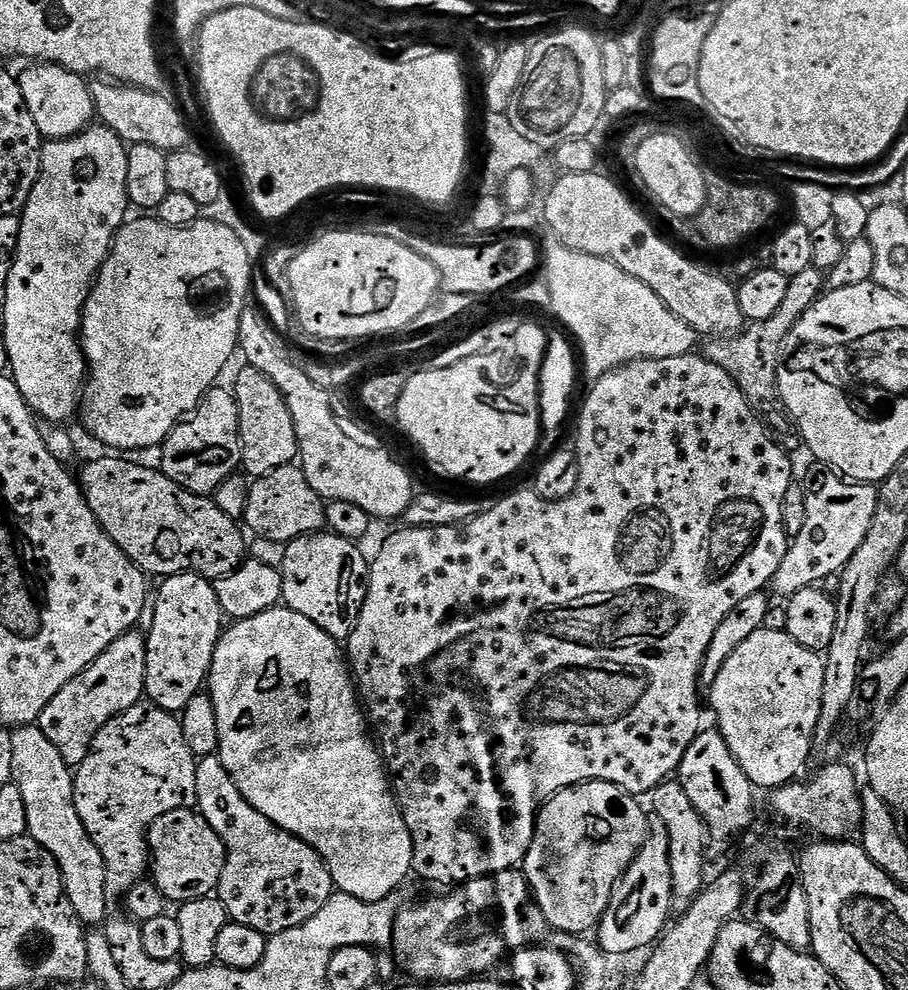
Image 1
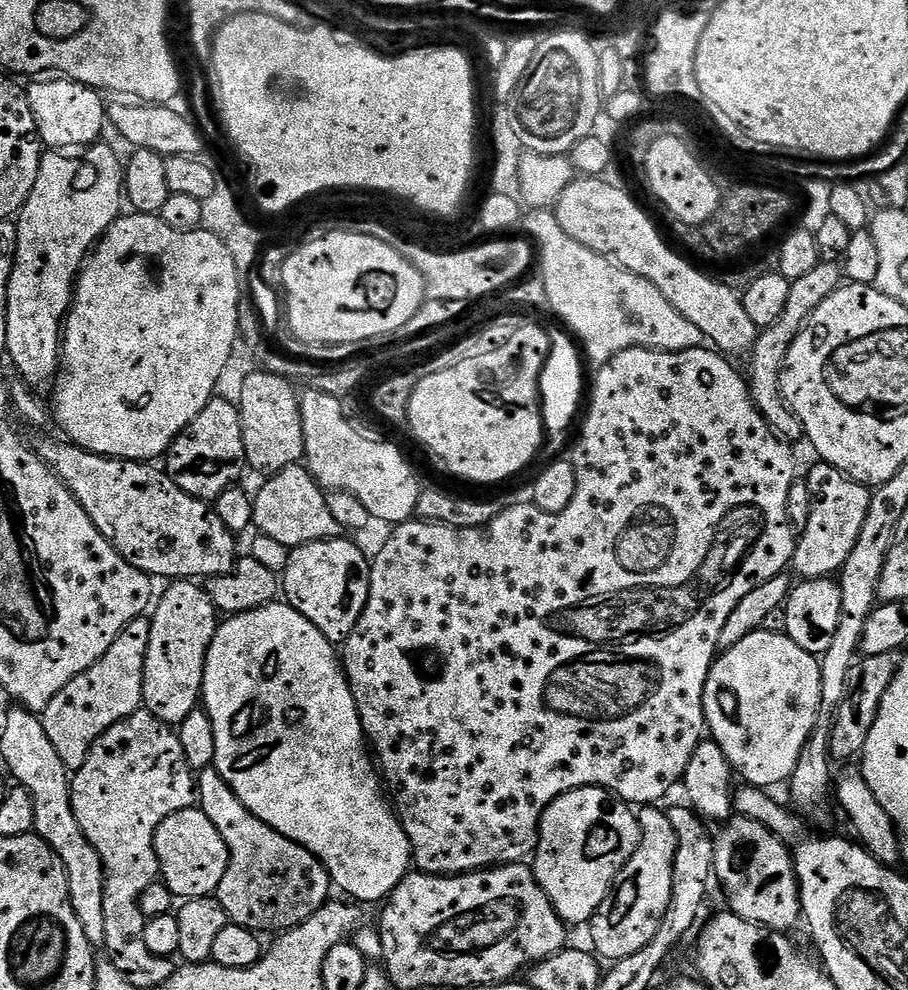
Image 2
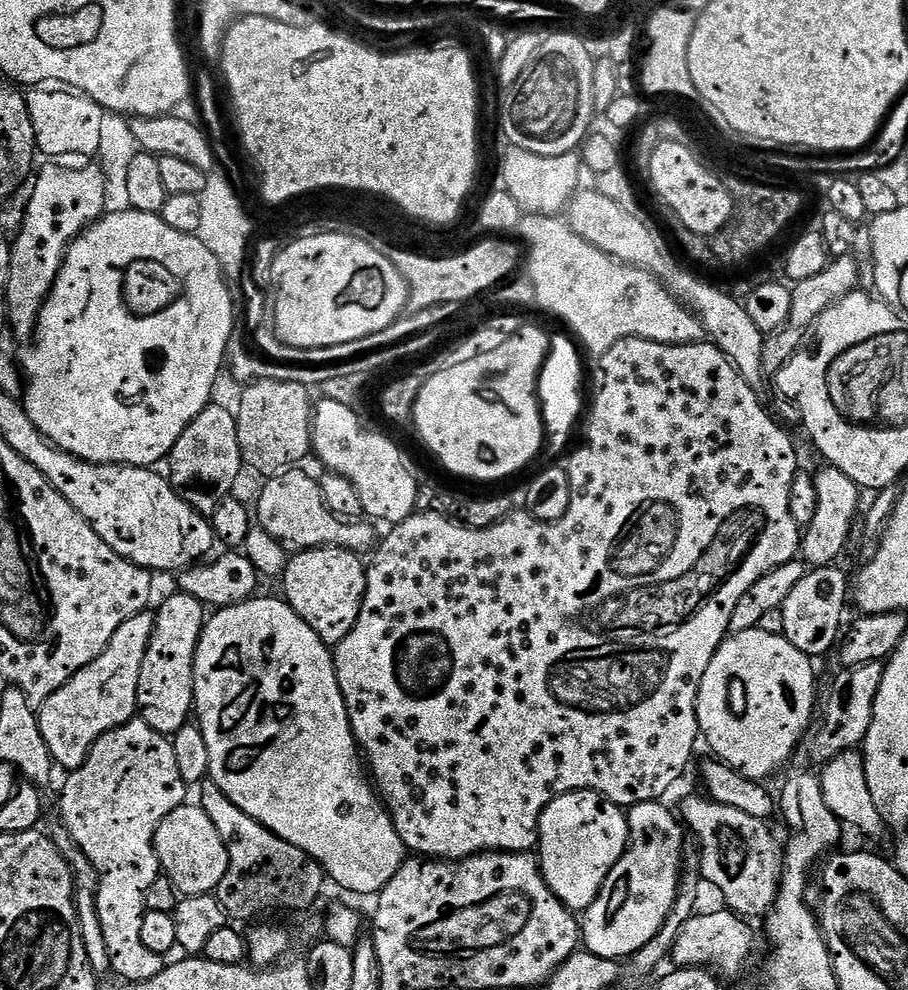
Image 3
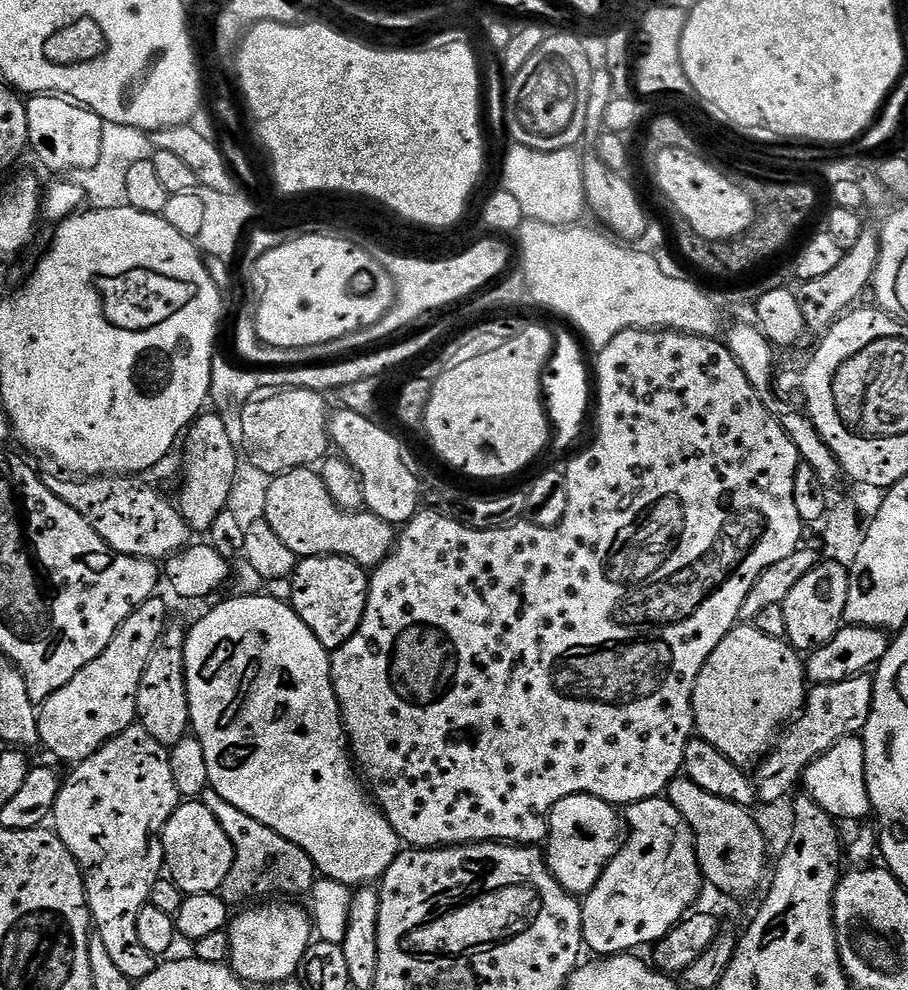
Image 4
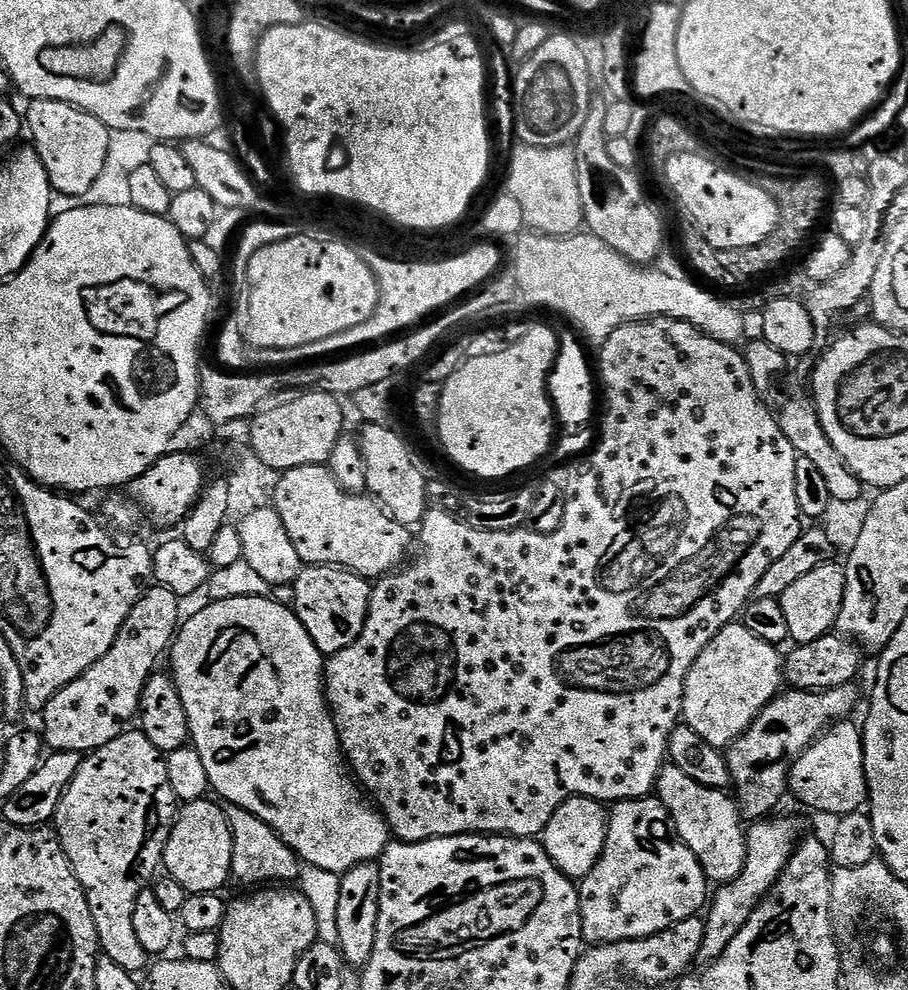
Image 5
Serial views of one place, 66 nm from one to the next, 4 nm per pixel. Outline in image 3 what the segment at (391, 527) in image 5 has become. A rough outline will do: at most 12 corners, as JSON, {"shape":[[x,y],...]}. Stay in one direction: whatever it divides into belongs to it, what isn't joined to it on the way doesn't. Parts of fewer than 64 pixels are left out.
{"shape":[[271,477],[254,516],[289,553],[371,549],[328,508],[317,477]]}

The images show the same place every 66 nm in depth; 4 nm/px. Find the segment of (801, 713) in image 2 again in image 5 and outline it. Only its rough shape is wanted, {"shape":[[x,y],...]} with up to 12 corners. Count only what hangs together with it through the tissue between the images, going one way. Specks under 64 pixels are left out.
{"shape":[[726,625],[698,654],[683,723],[727,749],[785,683],[781,649]]}

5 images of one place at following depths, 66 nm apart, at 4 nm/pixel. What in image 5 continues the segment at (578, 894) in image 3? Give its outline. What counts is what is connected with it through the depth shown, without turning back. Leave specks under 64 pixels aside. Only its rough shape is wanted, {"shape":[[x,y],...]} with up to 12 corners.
{"shape":[[571,796],[542,843],[574,882],[588,876],[608,837],[605,805]]}

